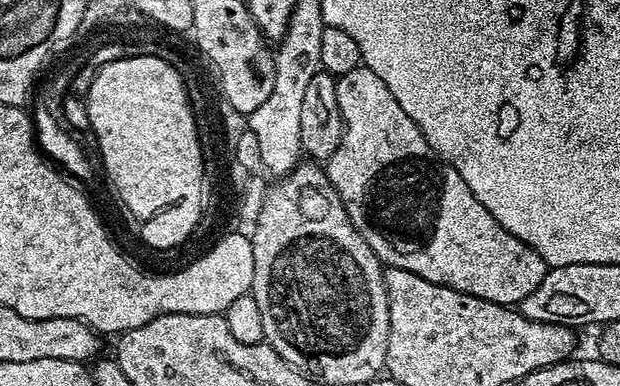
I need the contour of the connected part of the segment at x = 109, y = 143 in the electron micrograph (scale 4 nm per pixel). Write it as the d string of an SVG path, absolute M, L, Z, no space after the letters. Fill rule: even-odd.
M140 54L107 64L97 73L86 94L91 132L103 155L106 179L111 180L117 195L139 223L139 236L151 248L175 248L190 237L197 218L203 215L202 146L198 142L194 114L186 86L179 72L162 55Z

